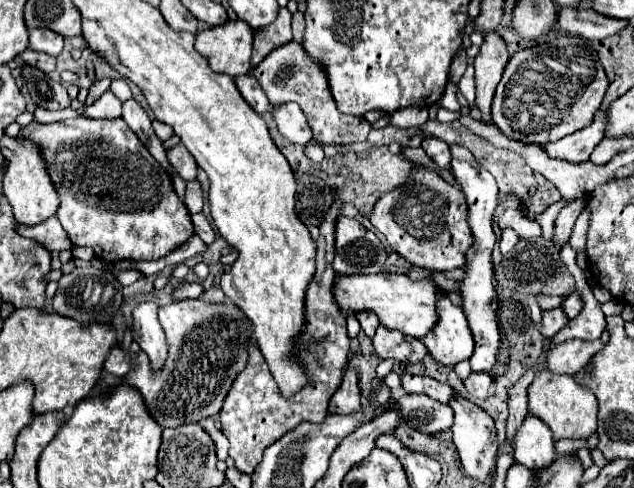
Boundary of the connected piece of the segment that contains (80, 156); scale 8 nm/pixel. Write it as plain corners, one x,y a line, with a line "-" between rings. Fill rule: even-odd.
75,117
49,125
33,121
27,127
21,127
17,139
25,139
39,145
41,155
47,163
49,179
53,181
53,187
61,199
57,217
63,217
63,229
67,231
73,245
91,247
97,253
97,259
161,259
193,237
193,223
189,211
185,203
177,197
171,175
159,163
155,167
153,155
123,119

